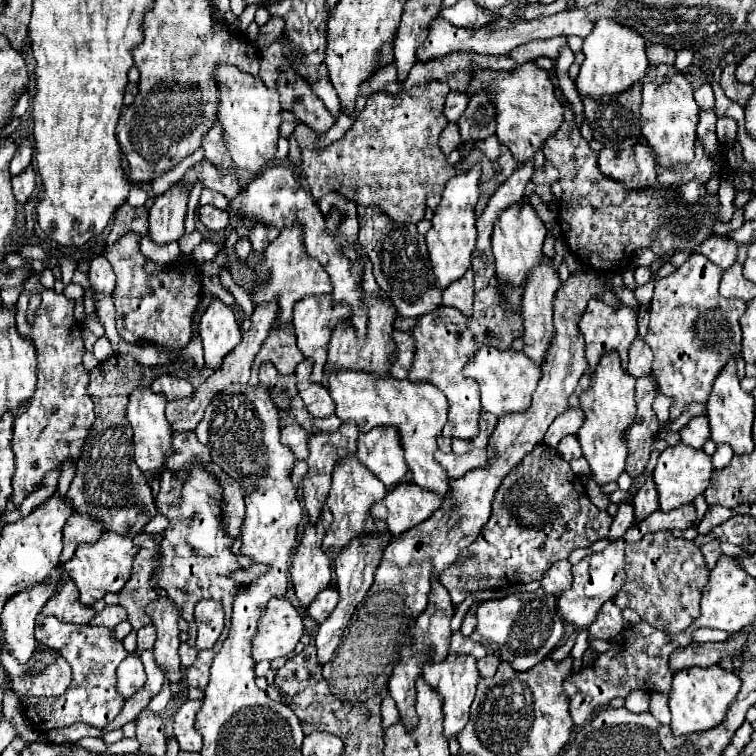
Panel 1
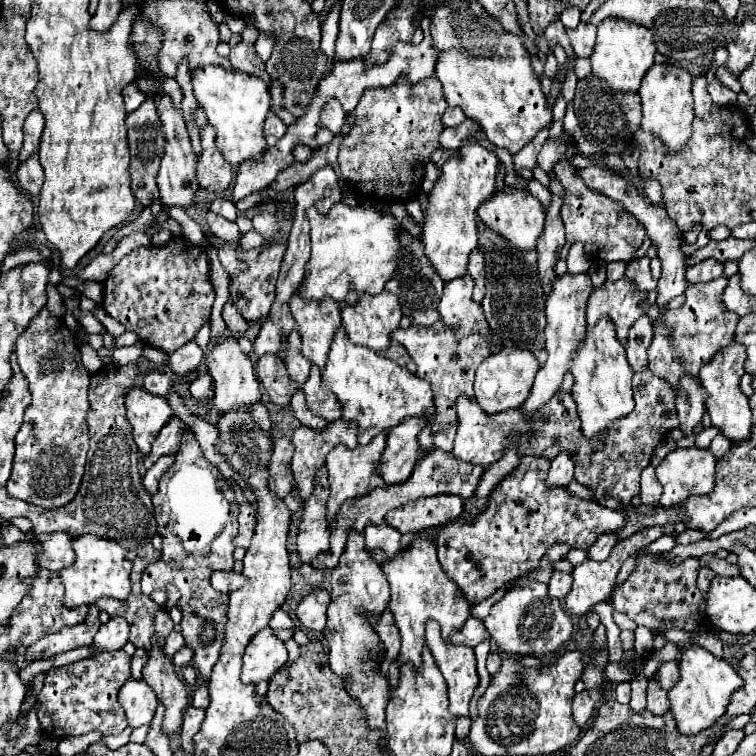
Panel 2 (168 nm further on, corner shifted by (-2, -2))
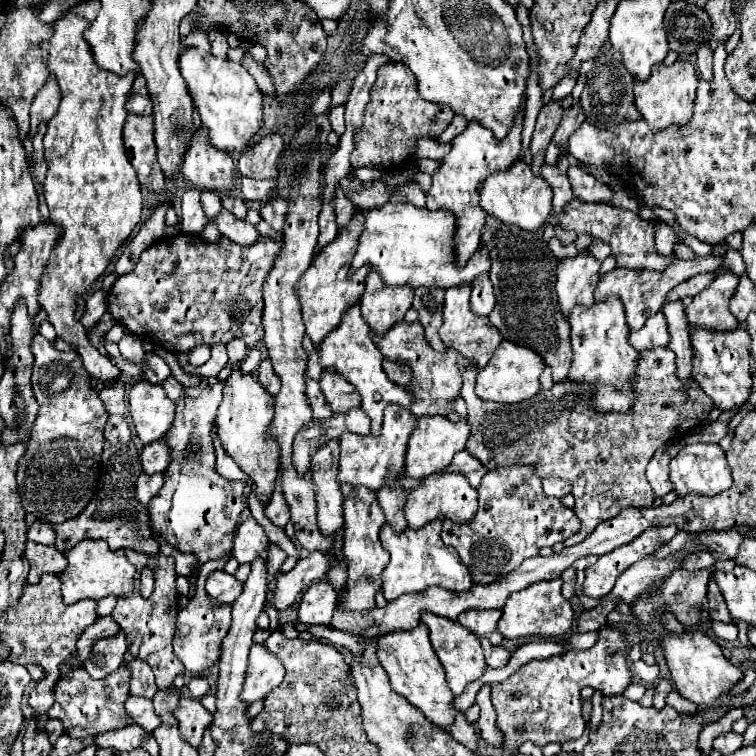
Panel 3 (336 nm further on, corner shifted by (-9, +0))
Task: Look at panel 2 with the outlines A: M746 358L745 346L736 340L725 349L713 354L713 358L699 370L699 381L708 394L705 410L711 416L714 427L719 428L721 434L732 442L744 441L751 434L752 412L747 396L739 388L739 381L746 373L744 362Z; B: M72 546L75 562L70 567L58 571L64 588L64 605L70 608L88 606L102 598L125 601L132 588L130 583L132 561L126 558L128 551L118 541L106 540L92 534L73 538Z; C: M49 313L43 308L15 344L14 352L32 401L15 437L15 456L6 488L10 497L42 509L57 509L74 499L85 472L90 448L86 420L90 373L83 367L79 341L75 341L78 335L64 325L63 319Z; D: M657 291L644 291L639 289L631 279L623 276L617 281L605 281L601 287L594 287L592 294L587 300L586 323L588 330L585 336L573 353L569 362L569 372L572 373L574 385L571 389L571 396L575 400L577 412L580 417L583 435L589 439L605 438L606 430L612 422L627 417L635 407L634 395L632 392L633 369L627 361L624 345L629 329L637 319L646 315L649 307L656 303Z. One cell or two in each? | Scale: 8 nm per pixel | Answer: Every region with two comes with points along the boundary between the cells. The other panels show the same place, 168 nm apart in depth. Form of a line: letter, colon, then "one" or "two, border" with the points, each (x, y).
A: one
B: one
C: one
D: two, border (588, 329), (605, 315), (613, 325), (616, 338), (623, 346)

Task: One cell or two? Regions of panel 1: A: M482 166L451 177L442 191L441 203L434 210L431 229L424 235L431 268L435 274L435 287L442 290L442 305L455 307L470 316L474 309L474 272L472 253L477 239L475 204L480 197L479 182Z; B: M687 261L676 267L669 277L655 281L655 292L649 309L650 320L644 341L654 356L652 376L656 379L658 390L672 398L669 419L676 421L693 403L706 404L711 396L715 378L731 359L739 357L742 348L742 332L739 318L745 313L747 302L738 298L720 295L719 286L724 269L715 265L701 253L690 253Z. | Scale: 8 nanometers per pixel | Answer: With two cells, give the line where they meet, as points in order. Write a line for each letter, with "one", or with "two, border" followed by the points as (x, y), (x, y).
A: two, border (471, 268), (456, 279), (442, 290)
B: one

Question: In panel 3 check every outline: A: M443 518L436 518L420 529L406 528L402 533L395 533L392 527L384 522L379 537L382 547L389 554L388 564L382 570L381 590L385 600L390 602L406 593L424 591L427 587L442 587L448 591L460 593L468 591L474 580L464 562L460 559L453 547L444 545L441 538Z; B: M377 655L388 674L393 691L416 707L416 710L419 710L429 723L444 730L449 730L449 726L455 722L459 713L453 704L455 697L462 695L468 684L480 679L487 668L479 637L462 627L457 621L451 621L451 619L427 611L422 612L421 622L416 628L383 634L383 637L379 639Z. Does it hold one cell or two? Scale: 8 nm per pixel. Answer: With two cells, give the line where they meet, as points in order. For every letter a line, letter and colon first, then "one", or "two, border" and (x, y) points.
A: one
B: two, border (420, 622), (428, 629), (432, 650), (443, 667), (445, 680), (455, 696)

